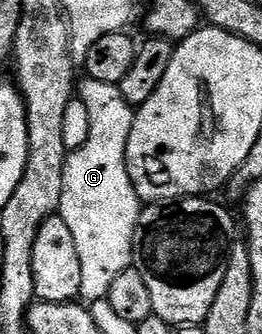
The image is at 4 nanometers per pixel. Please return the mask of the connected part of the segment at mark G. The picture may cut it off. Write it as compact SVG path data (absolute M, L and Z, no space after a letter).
M87 76L77 84L77 98L89 116L85 146L68 155L63 171L63 189L58 215L73 233L77 258L81 258L80 297L84 301L106 300L109 286L133 264L133 234L141 201L127 169L128 136L136 109L121 98L119 85L97 82Z

